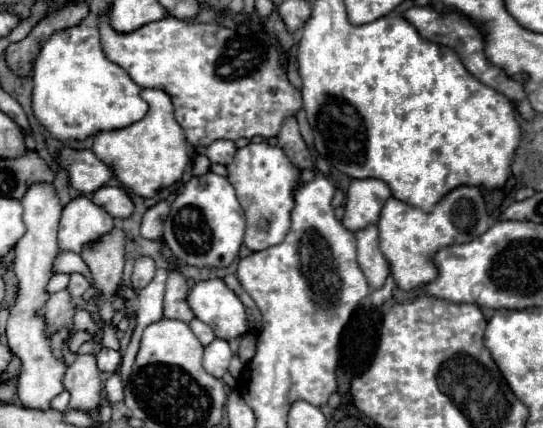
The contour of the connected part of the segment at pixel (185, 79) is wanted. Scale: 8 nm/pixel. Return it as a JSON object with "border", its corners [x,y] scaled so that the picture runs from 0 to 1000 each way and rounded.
{"border":[[[182,37],[182,75],[186,107],[193,131],[230,159],[238,178],[260,206],[300,210],[315,224],[322,248],[322,280],[341,308],[341,322],[355,341],[385,341],[403,322],[436,327],[436,322],[499,322],[514,313],[521,276],[547,266],[554,252],[554,215],[547,215],[514,145],[514,117],[503,107],[506,89],[492,84],[484,61],[459,61],[455,79],[440,79],[436,70],[414,65],[407,56],[366,56],[366,51],[333,51],[326,42],[297,42],[289,51],[274,51],[238,79],[223,79],[204,65],[201,37]]]}

